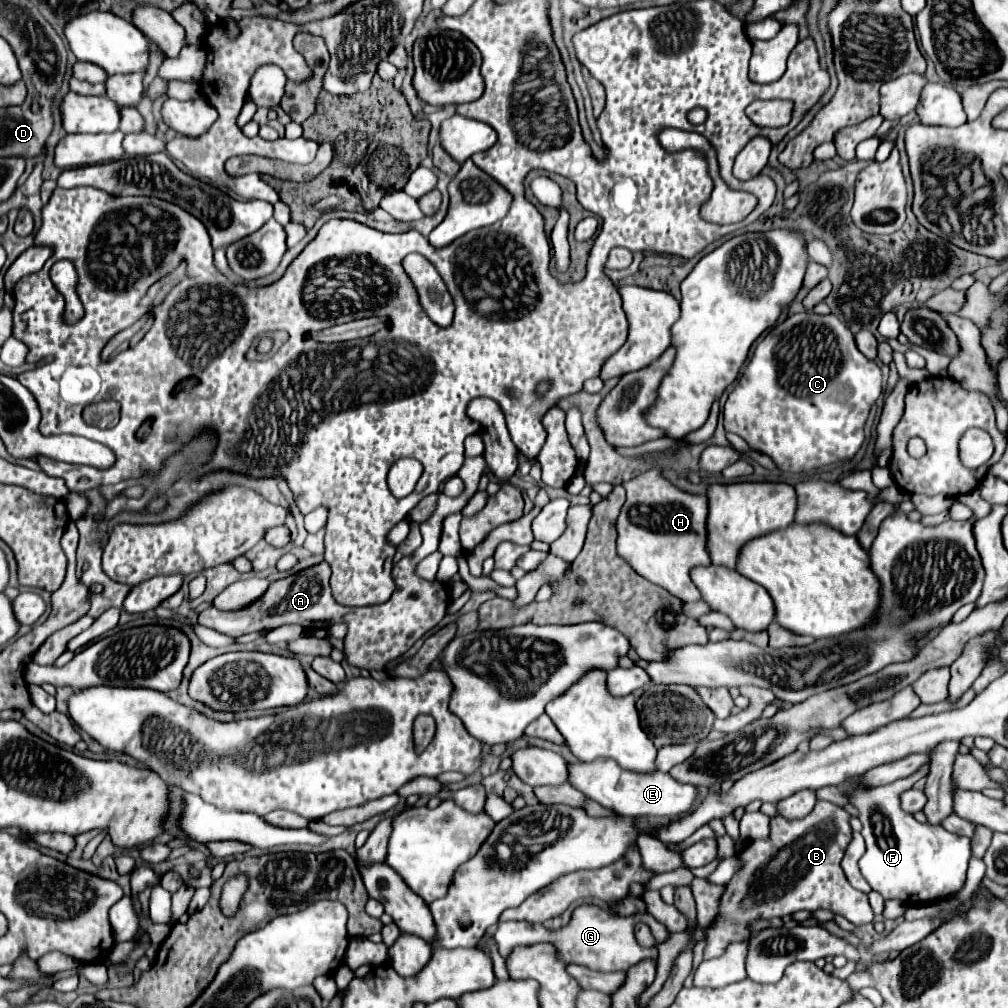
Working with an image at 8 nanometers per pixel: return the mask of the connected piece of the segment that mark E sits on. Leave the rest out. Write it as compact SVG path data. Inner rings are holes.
M598 758L594 762L568 764L568 784L582 792L586 798L596 800L604 808L622 816L666 816L672 820L692 812L696 802L694 786L674 780L670 774L664 772L636 774L604 758Z

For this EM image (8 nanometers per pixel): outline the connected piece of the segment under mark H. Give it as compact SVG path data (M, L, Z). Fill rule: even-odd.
M652 468L630 482L624 484L626 488L626 502L620 510L620 518L616 520L616 552L624 558L640 576L646 580L666 588L670 594L684 602L700 600L700 592L696 590L694 582L690 580L690 570L694 566L710 566L710 558L706 552L706 516L708 516L708 500L706 496L696 496L680 490L668 478L662 476L662 470Z

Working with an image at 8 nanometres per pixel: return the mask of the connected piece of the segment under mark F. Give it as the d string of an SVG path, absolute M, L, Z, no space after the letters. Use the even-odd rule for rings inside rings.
M930 762L925 764L915 774L888 786L880 788L856 788L850 798L850 802L858 808L860 812L860 822L862 822L862 836L866 840L866 854L860 858L860 870L866 882L872 886L872 890L880 892L886 900L896 898L906 904L910 902L934 902L934 900L944 900L948 896L954 896L956 892L962 890L966 882L966 870L968 870L968 860L970 860L970 838L958 836L948 832L942 826L930 826L930 824L920 824L912 814L906 814L900 808L900 794L904 790L910 790L918 780L929 774Z

